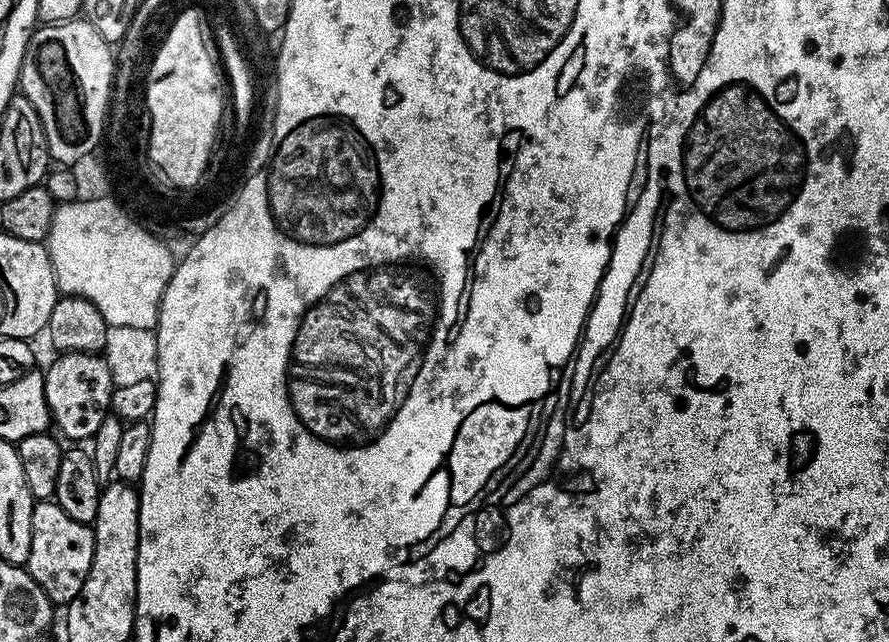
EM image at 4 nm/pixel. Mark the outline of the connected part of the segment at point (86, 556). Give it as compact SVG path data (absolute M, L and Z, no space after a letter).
M55 499L38 500L32 506L32 537L30 538L30 558L26 565L29 574L42 586L42 590L52 600L53 605L67 606L82 590L82 582L90 574L90 562L94 562L94 542L98 538L97 533L91 527L82 522L74 522L62 506L58 506Z

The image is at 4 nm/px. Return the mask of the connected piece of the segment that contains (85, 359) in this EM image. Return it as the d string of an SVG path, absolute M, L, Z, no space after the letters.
M66 352L57 357L49 368L43 369L46 402L52 414L52 424L65 441L91 441L98 426L102 426L110 414L114 387L110 366L103 355L94 352Z

